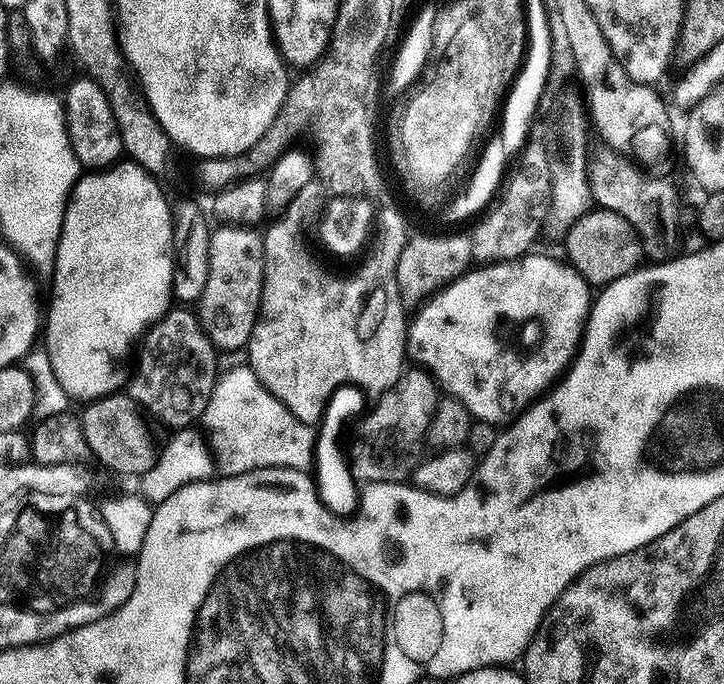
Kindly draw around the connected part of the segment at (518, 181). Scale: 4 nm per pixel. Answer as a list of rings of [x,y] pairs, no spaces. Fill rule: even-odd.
[[[532,142],[527,145],[518,161],[520,169],[507,177],[498,199],[475,221],[476,229],[471,229],[473,261],[494,264],[505,260],[519,260],[531,249],[528,247],[535,242],[536,235],[542,232],[542,225],[546,220],[546,205],[550,200],[551,157]]]

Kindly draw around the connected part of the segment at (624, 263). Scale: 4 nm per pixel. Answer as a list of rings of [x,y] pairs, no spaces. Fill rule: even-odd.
[[[594,208],[575,221],[564,236],[567,261],[594,288],[604,287],[639,267],[644,250],[639,233],[620,214]]]

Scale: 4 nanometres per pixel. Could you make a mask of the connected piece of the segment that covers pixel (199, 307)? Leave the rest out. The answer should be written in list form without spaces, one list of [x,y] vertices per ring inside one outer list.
[[[224,224],[211,229],[210,270],[206,274],[206,286],[202,290],[194,311],[204,327],[204,333],[221,353],[247,349],[248,340],[260,316],[260,299],[264,281],[264,237],[255,227],[242,224]]]

